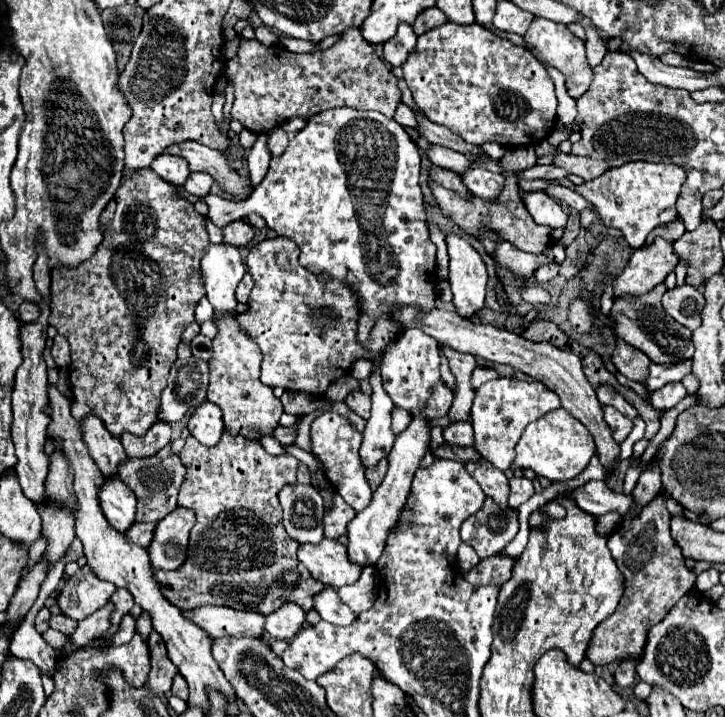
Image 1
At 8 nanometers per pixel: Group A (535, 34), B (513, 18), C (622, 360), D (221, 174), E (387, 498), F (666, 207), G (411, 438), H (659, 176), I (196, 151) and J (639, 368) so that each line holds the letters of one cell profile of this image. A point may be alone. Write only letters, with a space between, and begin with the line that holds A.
A
B
C J
D I
E G
F H

